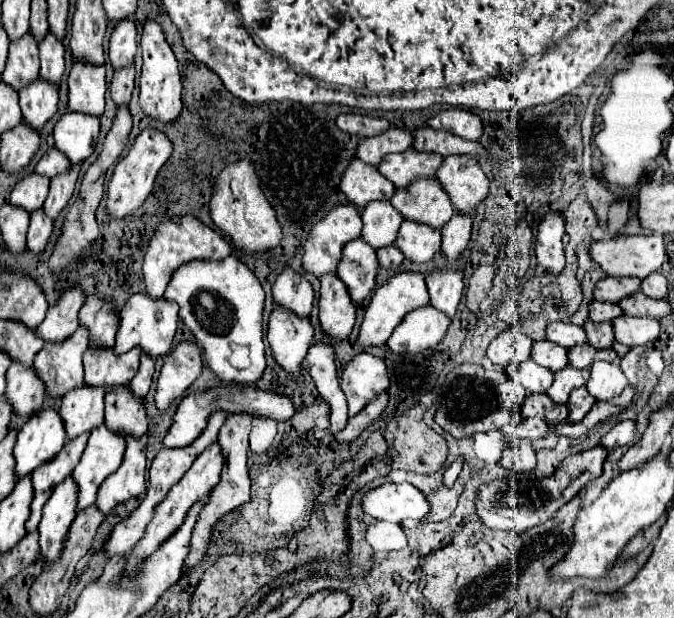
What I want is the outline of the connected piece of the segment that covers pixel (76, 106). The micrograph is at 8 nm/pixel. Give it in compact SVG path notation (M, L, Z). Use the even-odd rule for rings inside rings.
M73 57L73 67L67 79L69 85L69 109L103 115L105 107L105 65L93 65L89 61Z

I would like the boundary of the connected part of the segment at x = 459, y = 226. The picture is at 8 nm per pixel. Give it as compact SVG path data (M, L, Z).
M453 213L453 217L449 219L449 225L445 225L443 233L443 243L441 243L441 251L447 255L447 263L451 265L453 261L457 261L463 253L463 249L469 243L469 235L471 235L471 217L461 217L461 213Z

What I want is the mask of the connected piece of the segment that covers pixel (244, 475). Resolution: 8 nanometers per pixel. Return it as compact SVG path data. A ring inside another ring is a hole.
M231 413L225 421L225 425L219 431L219 443L223 447L223 473L221 473L221 481L217 485L217 489L213 489L211 493L211 501L205 505L205 509L199 515L199 521L195 525L193 531L193 539L191 539L191 551L183 563L183 573L187 573L191 567L195 567L197 563L203 561L207 545L209 545L209 537L211 537L211 529L217 523L217 519L225 513L229 513L231 509L241 507L245 501L249 501L249 493L251 493L251 479L249 479L249 469L247 469L247 447L249 447L249 431L251 431L251 419L249 413Z

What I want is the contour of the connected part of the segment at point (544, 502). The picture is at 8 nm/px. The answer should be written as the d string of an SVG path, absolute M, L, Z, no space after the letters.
M593 447L581 453L575 453L559 463L553 475L543 479L525 479L523 473L509 473L503 479L493 479L479 487L475 507L477 515L489 529L503 529L513 533L523 533L535 525L541 525L555 517L555 513L569 503L589 481L597 479L603 471L603 461L607 457L607 449Z

